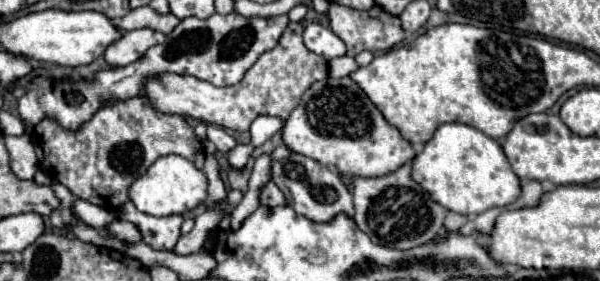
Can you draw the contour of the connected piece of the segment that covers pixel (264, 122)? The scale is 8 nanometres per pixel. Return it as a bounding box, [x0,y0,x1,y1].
[250,116,282,148]

